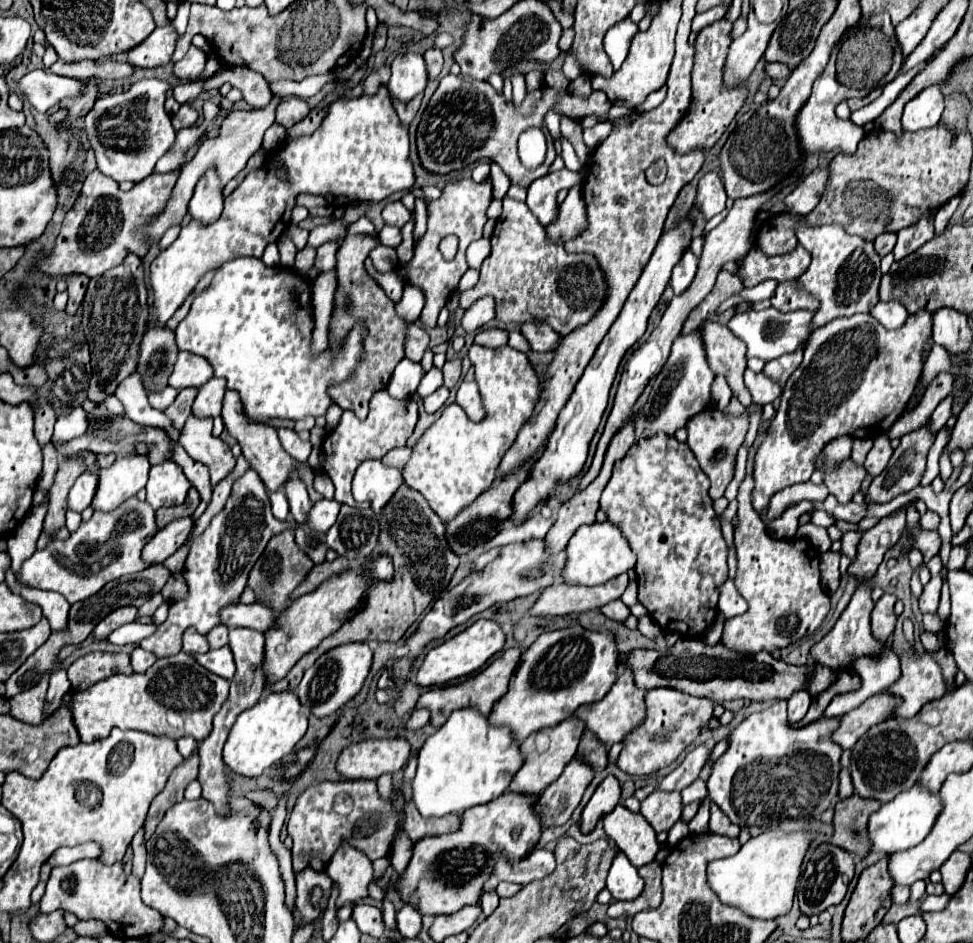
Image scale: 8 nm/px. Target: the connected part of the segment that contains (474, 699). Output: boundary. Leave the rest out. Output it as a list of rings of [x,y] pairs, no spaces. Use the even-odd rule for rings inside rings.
[[[509,648],[509,650],[505,650],[497,660],[493,660],[485,670],[481,670],[479,674],[467,678],[465,682],[461,682],[461,684],[451,684],[451,686],[437,686],[437,688],[427,690],[425,694],[419,696],[415,710],[421,710],[421,708],[429,710],[429,712],[431,712],[429,724],[435,726],[435,728],[441,728],[441,726],[445,724],[445,720],[449,718],[449,714],[451,714],[453,710],[459,710],[459,708],[475,708],[475,710],[479,710],[483,716],[487,716],[489,710],[491,710],[491,706],[493,706],[493,702],[495,702],[499,696],[503,696],[503,694],[507,692],[509,676],[511,676],[511,672],[513,672],[515,666],[517,666],[519,656],[521,656],[521,650],[519,650],[519,648]]]

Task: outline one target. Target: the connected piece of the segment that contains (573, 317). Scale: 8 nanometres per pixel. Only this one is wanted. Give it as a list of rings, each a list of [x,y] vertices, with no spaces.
[[[503,198],[503,212],[495,224],[493,236],[491,236],[491,254],[481,266],[481,278],[479,282],[465,292],[459,292],[461,296],[461,308],[467,310],[473,302],[477,302],[483,296],[495,298],[495,318],[501,322],[541,322],[557,318],[563,322],[563,330],[555,330],[561,336],[567,336],[577,326],[591,320],[591,314],[599,308],[599,302],[603,302],[603,272],[599,270],[599,264],[589,254],[567,254],[563,246],[551,244],[543,238],[543,226],[541,222],[531,214],[525,202],[517,202],[511,198]]]

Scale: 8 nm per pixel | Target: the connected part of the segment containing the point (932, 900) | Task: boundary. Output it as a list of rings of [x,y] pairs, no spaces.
[[[943,892],[941,896],[927,896],[921,904],[921,910],[923,912],[925,910],[943,910],[949,900],[951,900],[951,894],[947,894],[947,892]]]

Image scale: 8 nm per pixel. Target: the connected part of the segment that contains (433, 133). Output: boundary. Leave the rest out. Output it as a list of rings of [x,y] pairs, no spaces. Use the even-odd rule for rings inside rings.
[[[447,74],[441,78],[439,88],[435,90],[433,98],[429,100],[429,106],[423,112],[419,130],[417,130],[417,148],[421,162],[427,170],[447,174],[451,170],[461,170],[467,164],[473,164],[477,160],[489,158],[495,160],[511,178],[511,184],[521,184],[523,188],[529,188],[529,184],[549,172],[549,166],[553,164],[557,152],[553,146],[553,138],[549,130],[543,124],[543,116],[547,110],[553,110],[557,102],[557,94],[553,88],[543,86],[531,96],[527,96],[521,104],[521,108],[515,108],[513,104],[507,104],[505,98],[489,84],[489,82],[475,82],[467,76],[453,76]],[[537,126],[543,130],[547,138],[547,158],[537,170],[527,170],[517,156],[517,138],[527,128]]]

